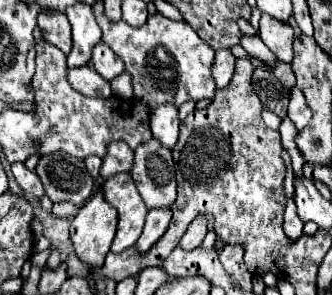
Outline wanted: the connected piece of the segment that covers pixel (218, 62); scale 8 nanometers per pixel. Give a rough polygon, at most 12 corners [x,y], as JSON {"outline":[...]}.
{"outline":[[229,50],[215,52],[215,88],[225,88],[235,70]]}

